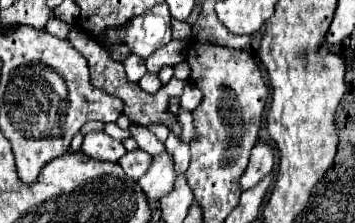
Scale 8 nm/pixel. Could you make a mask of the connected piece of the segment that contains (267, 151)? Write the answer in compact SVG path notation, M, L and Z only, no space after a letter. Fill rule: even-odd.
M257 143L253 147L249 167L247 167L245 175L241 177L241 187L251 189L253 185L257 185L273 169L273 165L275 165L273 149L267 143Z

